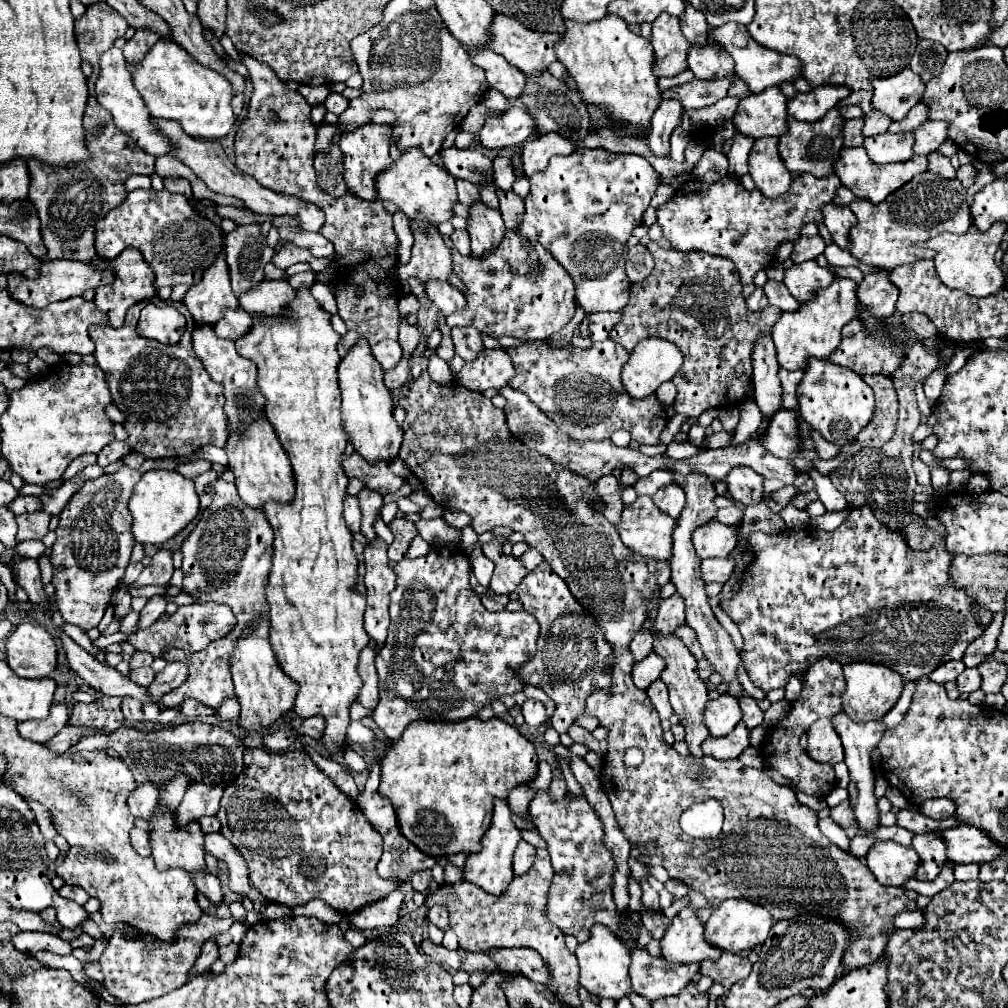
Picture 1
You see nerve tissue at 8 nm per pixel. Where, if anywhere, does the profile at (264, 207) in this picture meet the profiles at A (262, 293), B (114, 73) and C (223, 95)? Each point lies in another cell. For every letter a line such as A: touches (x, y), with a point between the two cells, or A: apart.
A: apart
B: touches (164, 135)
C: touches (183, 129)

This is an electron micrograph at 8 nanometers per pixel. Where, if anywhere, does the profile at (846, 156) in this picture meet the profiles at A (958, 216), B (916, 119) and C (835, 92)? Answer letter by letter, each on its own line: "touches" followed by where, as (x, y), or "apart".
A: touches (890, 192)
B: apart
C: apart

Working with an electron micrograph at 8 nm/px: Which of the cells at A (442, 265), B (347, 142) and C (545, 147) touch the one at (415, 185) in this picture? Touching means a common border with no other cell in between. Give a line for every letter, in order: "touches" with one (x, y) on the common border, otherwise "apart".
A: touches (423, 222)
B: touches (376, 178)
C: apart

